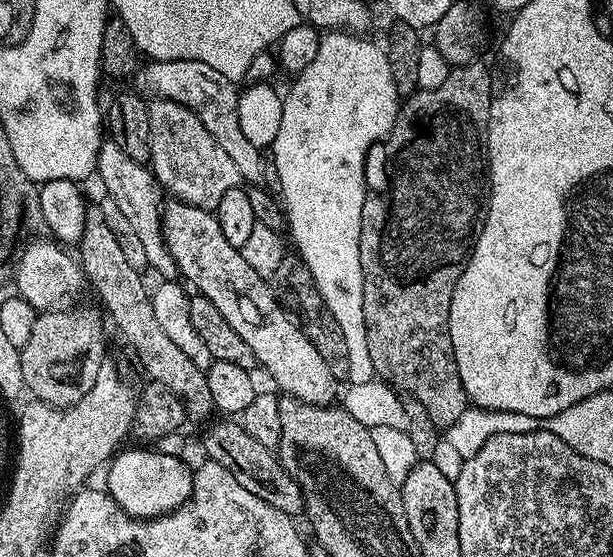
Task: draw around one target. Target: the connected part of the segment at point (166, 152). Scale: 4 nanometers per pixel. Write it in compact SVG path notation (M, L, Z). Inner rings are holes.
M157 98L149 104L151 118L151 154L148 163L157 183L172 199L213 212L219 206L219 198L227 190L242 183L242 169L223 150L213 143L207 126L187 107L168 98Z

